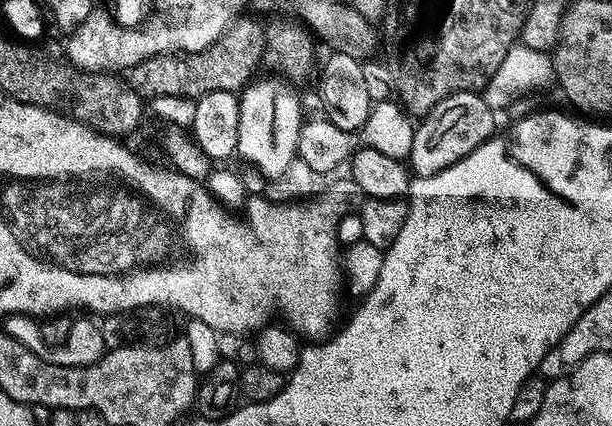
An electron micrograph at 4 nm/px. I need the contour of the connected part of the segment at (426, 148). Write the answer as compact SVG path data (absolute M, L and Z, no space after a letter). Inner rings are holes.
M477 91L452 93L435 105L415 126L408 166L415 176L435 175L468 157L495 134L496 112L482 100Z

